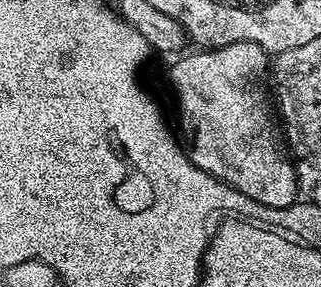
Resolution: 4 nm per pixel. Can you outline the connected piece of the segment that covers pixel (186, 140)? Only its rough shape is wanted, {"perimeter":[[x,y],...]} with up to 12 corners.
{"perimeter":[[253,42],[172,66],[177,132],[205,174],[301,196]]}

